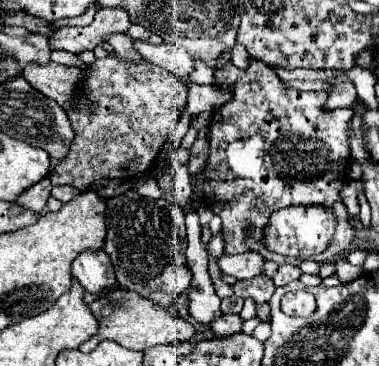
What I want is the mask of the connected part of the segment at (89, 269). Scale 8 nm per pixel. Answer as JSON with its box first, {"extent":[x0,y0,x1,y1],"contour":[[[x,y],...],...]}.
{"extent":[73,251,115,293],"contour":[[[105,251],[97,253],[81,253],[73,261],[73,277],[81,283],[81,287],[89,293],[99,293],[115,285],[115,273]]]}

